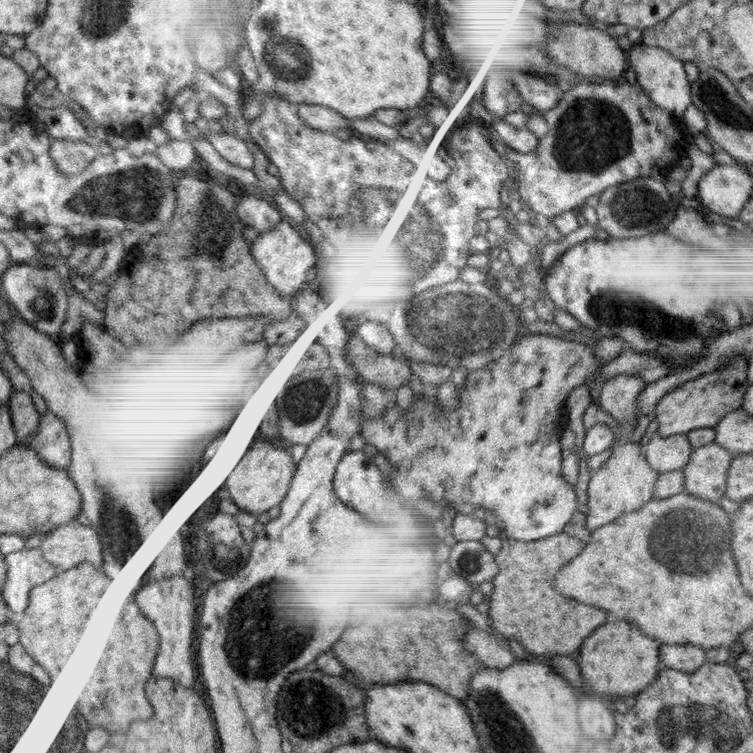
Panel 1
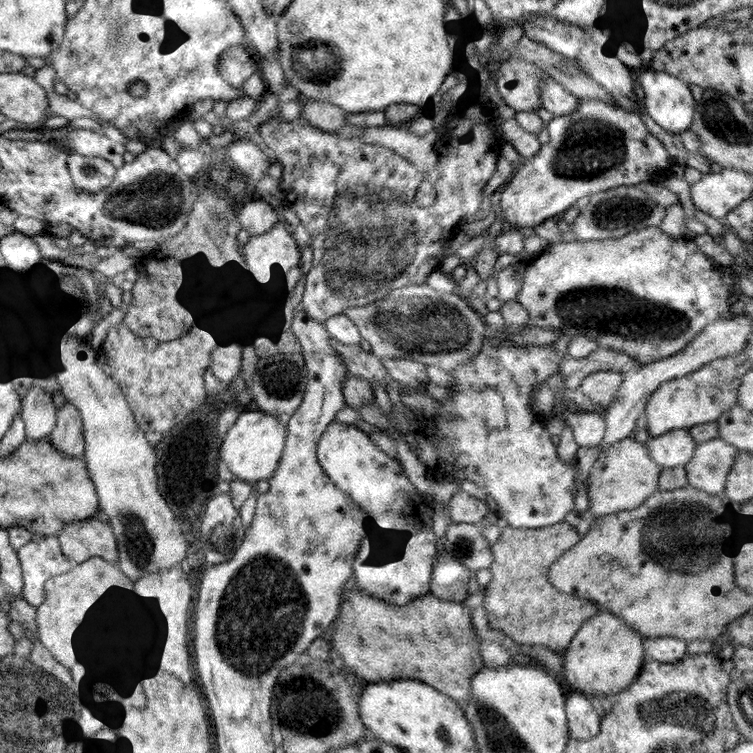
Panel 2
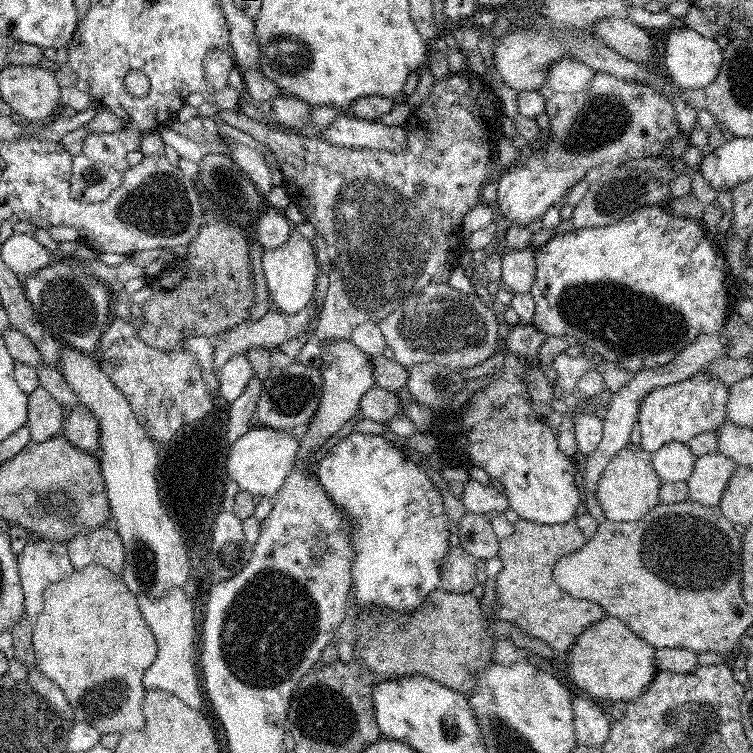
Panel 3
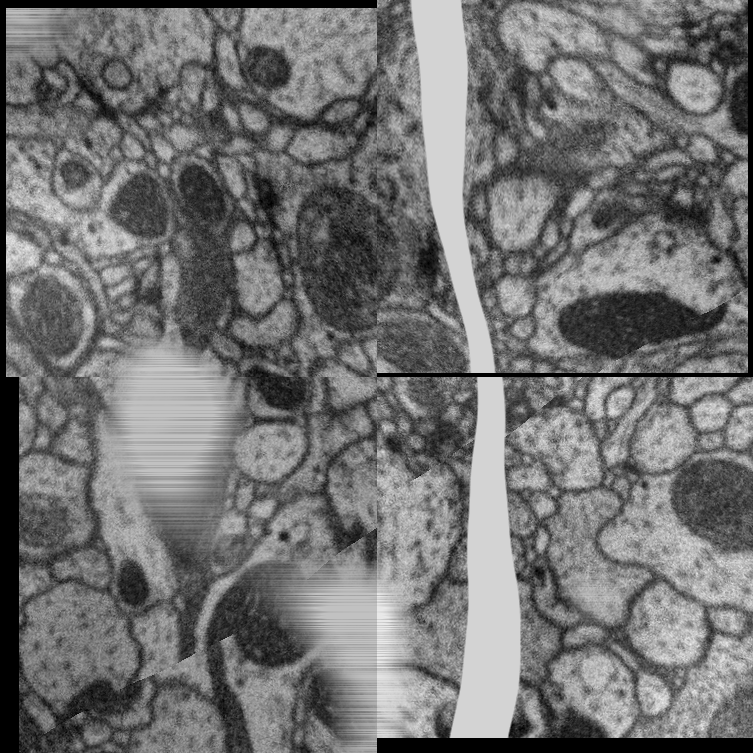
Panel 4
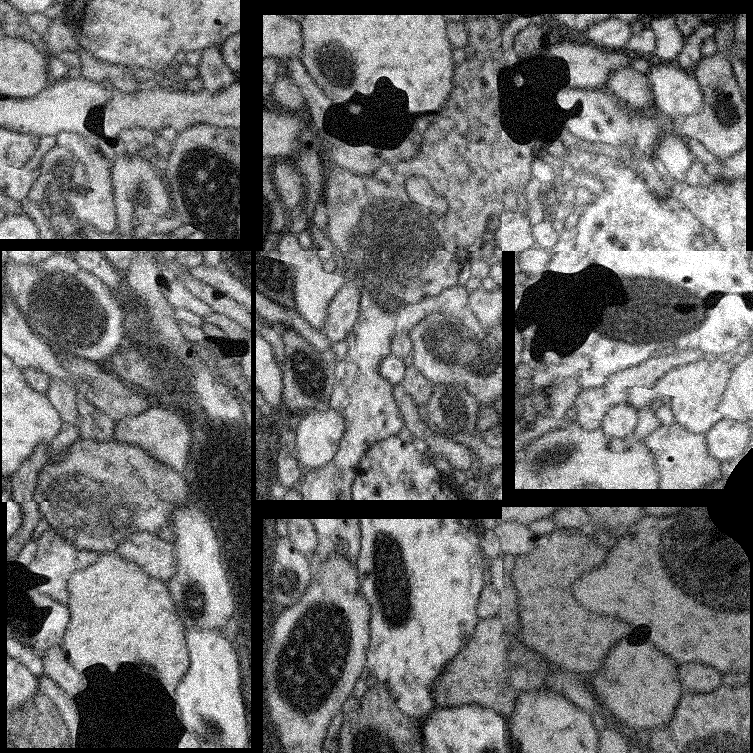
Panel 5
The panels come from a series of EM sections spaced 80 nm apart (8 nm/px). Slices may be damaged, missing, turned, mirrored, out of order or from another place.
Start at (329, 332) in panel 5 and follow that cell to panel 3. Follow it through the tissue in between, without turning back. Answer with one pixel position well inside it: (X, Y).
(274, 329)

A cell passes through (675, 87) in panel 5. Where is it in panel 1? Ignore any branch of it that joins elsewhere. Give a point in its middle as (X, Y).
(663, 78)

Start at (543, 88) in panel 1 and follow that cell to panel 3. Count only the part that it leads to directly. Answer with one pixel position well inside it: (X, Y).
(567, 77)

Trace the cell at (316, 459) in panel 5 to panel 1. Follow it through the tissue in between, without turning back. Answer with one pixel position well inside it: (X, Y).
(258, 482)

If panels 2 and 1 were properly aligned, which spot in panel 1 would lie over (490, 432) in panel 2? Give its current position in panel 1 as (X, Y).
(506, 447)

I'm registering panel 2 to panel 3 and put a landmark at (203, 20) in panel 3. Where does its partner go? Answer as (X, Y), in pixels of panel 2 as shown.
(222, 25)

